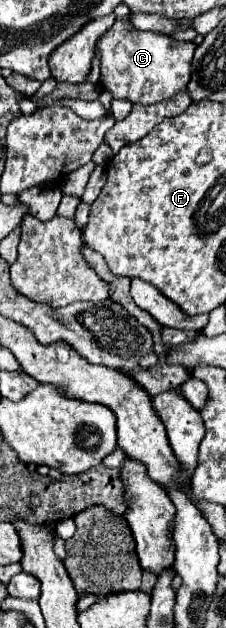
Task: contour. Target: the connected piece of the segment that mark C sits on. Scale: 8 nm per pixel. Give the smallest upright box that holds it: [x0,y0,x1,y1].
[99,18,195,104]

